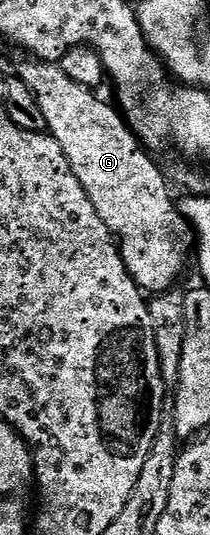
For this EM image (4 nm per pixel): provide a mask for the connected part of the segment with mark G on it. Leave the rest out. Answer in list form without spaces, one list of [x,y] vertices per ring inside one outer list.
[[[26,60],[26,63],[16,70],[16,77],[24,80],[28,88],[32,88],[40,104],[40,112],[44,112],[46,130],[54,137],[56,144],[64,148],[64,156],[68,156],[68,164],[72,164],[72,172],[76,180],[80,180],[80,188],[88,192],[88,200],[92,200],[96,216],[104,220],[104,224],[114,235],[122,251],[124,264],[134,277],[138,289],[150,296],[161,296],[173,291],[186,261],[189,258],[191,261],[192,258],[192,226],[178,211],[175,195],[170,195],[171,183],[168,178],[166,183],[161,168],[146,155],[149,153],[131,132],[125,117],[113,105],[110,107],[104,99],[97,98],[99,95],[95,91],[76,84],[74,80],[68,80],[61,65],[41,60]]]

